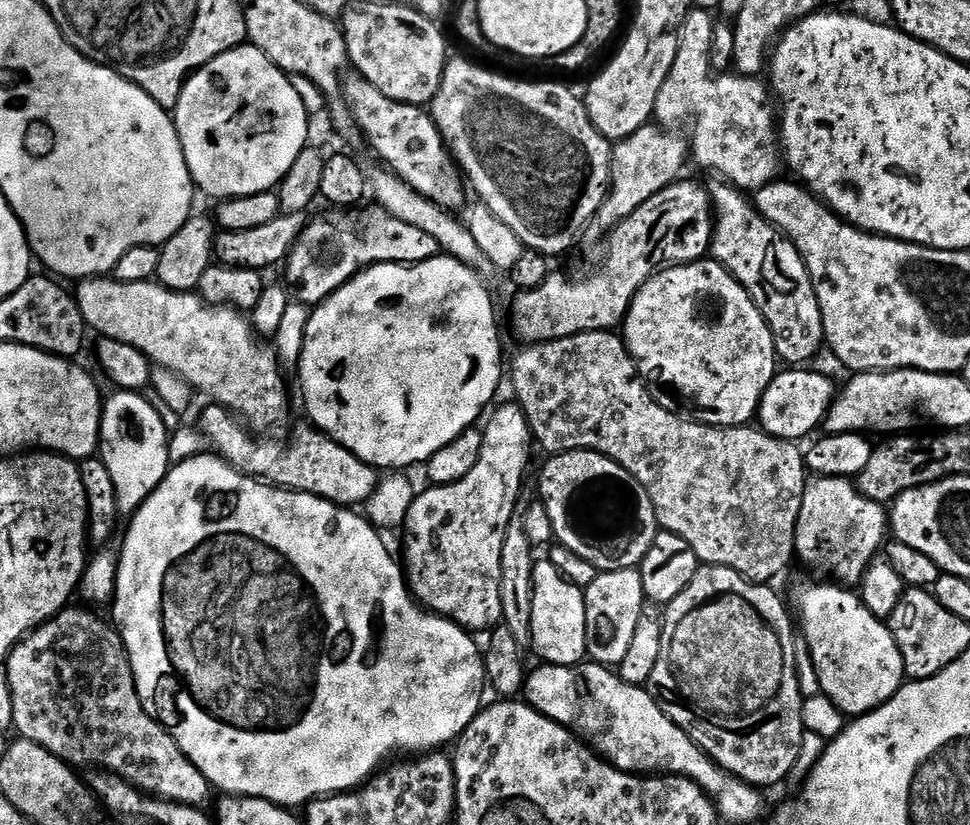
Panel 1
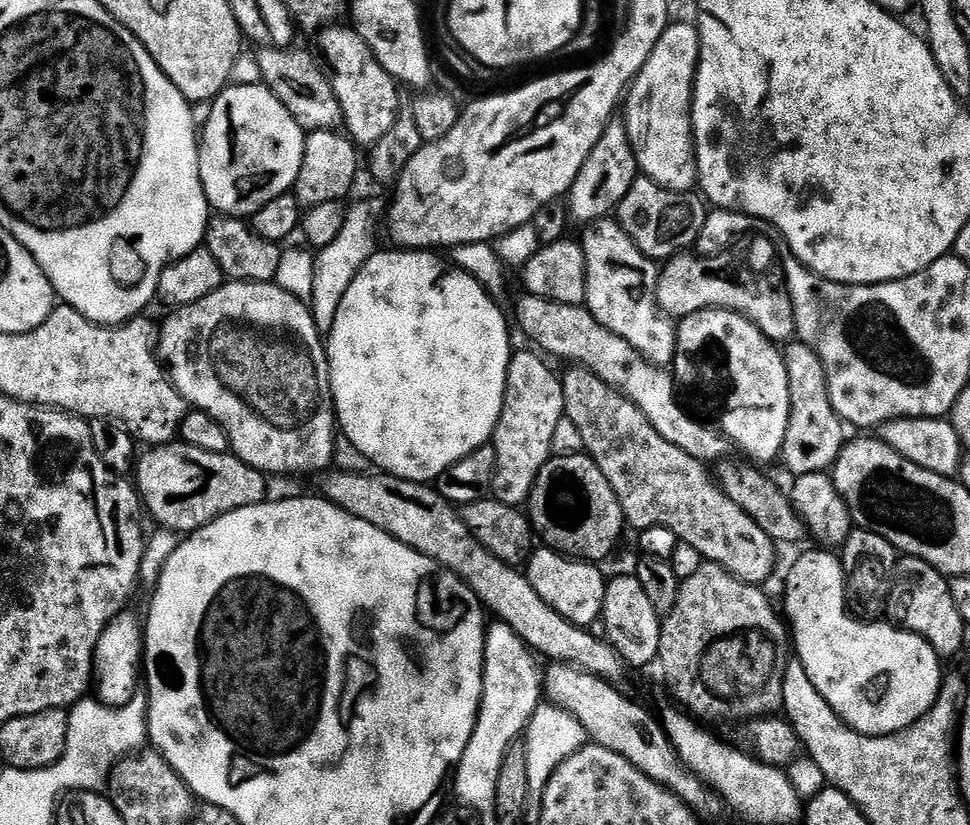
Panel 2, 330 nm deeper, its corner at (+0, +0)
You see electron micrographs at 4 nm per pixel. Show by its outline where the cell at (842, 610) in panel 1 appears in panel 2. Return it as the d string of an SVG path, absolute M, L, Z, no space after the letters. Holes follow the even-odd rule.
M802 616L798 624L790 625L790 634L796 639L795 655L806 666L818 694L830 702L849 728L867 736L888 736L927 714L940 693L942 660L923 636L912 638L910 630L910 638L906 638L903 627L894 628L888 622L876 623L880 632L874 627L866 630L859 620L858 626L852 628L852 640L840 636L838 648L838 636L832 636L832 640L822 634L814 638L812 630L824 630L816 622L818 618L804 620Z

